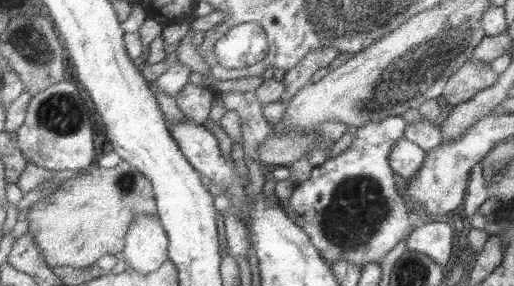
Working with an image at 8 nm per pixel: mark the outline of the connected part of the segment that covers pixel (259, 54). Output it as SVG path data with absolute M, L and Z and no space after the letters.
M257 21L233 27L215 45L218 62L227 69L244 69L261 63L269 52L268 34Z

